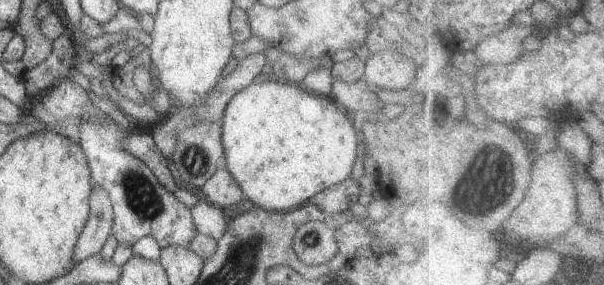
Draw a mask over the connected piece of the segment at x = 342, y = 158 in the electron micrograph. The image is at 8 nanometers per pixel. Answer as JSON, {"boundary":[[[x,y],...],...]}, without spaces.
{"boundary":[[[253,81],[227,103],[220,126],[225,169],[241,187],[244,199],[265,210],[288,211],[304,205],[319,191],[338,185],[352,175],[357,159],[358,134],[344,108],[334,98],[303,91],[288,82]]]}

